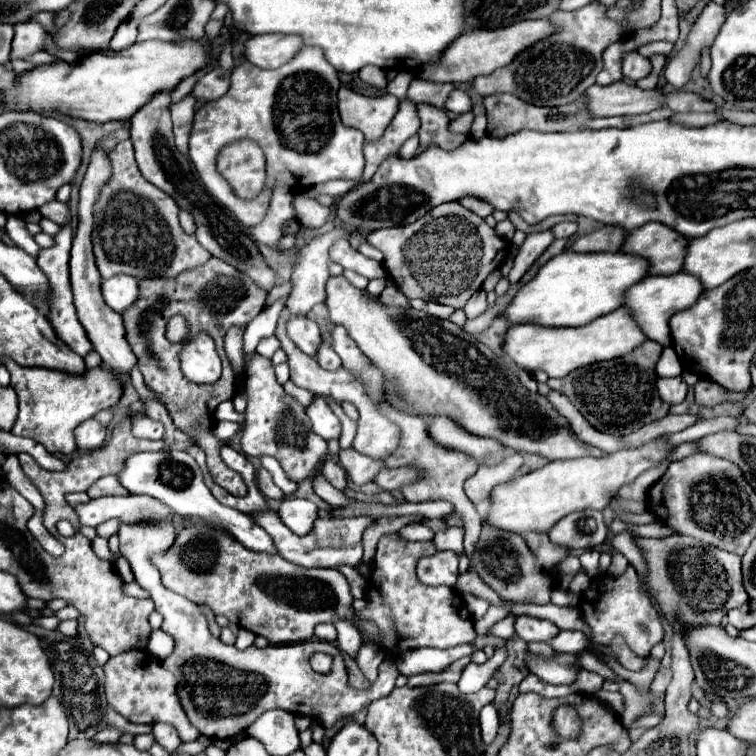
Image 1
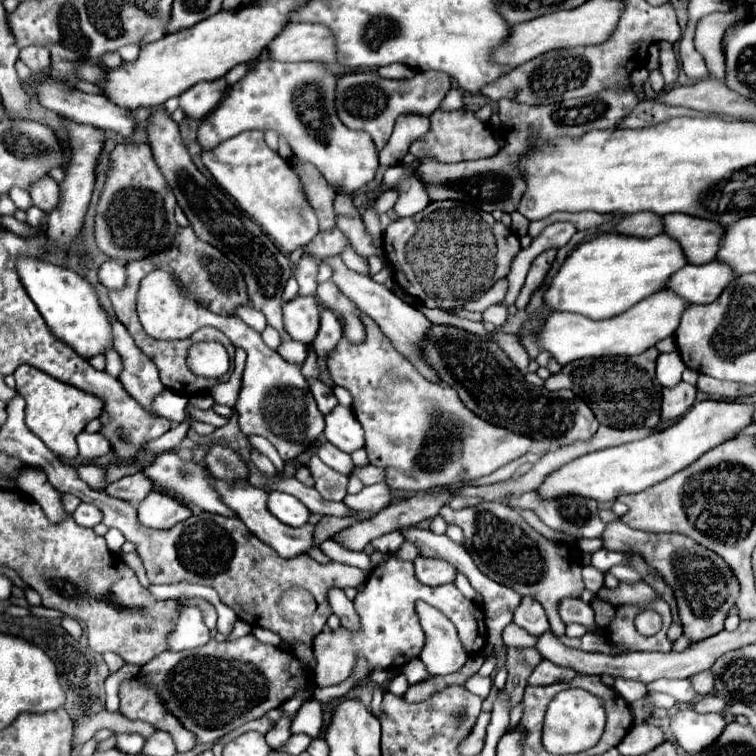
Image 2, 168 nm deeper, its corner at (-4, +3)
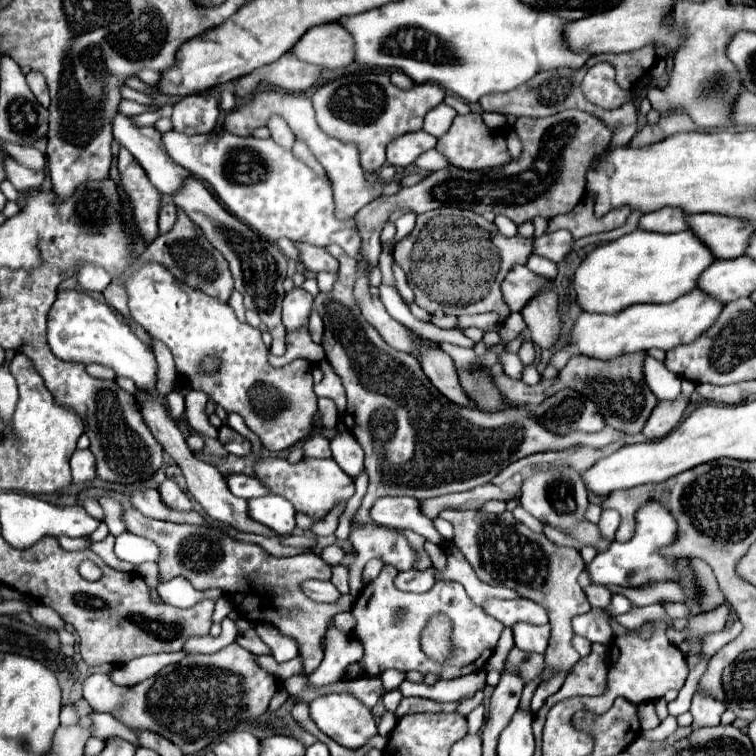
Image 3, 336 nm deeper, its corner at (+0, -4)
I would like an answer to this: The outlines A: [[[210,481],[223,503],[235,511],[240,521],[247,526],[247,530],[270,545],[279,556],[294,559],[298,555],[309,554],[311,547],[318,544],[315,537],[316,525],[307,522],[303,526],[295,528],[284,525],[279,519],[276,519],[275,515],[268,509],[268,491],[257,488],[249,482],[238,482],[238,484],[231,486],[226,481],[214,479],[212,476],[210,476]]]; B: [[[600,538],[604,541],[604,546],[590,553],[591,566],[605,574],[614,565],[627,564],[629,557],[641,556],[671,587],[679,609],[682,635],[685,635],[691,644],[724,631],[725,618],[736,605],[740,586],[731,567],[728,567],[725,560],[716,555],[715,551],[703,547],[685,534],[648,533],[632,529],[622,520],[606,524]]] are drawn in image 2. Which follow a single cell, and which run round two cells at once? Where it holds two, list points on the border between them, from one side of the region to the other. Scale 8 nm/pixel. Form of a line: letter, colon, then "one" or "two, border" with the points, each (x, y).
A: one
B: two, border (604, 545), (610, 550), (621, 551), (629, 556)

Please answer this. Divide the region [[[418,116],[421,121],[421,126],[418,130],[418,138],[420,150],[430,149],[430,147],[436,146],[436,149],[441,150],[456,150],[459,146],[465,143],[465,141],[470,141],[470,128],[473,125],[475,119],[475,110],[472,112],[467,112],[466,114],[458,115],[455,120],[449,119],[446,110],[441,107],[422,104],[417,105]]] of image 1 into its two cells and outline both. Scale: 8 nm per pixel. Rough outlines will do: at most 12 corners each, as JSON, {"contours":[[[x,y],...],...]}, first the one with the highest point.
{"contours":[[[417,105],[420,150],[456,150],[470,133],[450,131],[441,107]],[[475,110],[450,120],[450,131],[470,133]]]}

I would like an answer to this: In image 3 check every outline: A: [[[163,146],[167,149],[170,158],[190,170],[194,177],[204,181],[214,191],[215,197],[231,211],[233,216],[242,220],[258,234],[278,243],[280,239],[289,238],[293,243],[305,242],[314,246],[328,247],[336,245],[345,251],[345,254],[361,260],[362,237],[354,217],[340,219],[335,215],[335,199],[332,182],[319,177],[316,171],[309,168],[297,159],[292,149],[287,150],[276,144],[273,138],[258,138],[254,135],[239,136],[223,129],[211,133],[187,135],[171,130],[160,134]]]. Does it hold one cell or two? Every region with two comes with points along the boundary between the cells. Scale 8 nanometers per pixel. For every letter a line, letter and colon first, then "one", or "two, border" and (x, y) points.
A: one

